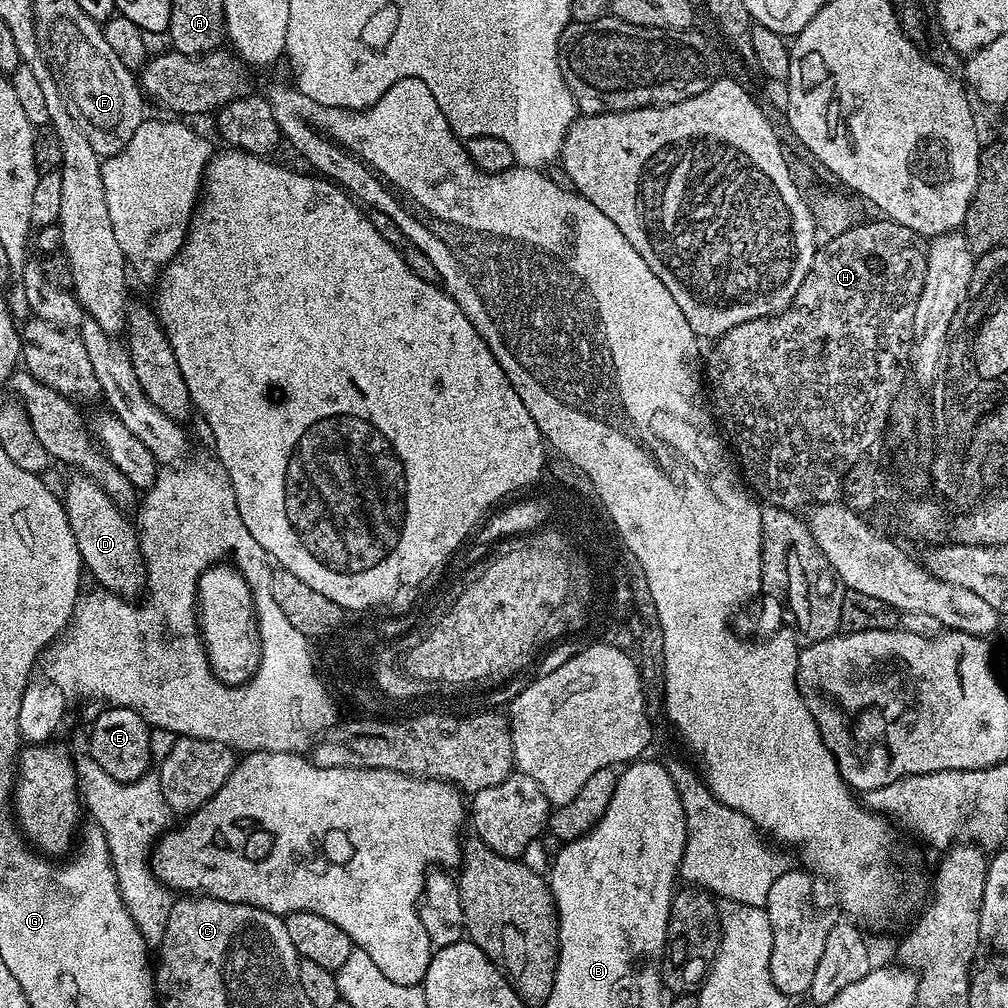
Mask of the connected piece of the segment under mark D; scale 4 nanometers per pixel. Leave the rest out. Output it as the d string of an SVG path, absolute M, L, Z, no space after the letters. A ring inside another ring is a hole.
M83 474L72 475L62 491L62 499L70 530L74 530L74 542L78 542L81 565L92 571L101 589L127 600L135 599L137 592L145 591L147 575L137 529L124 521L125 513L103 492L98 482Z

